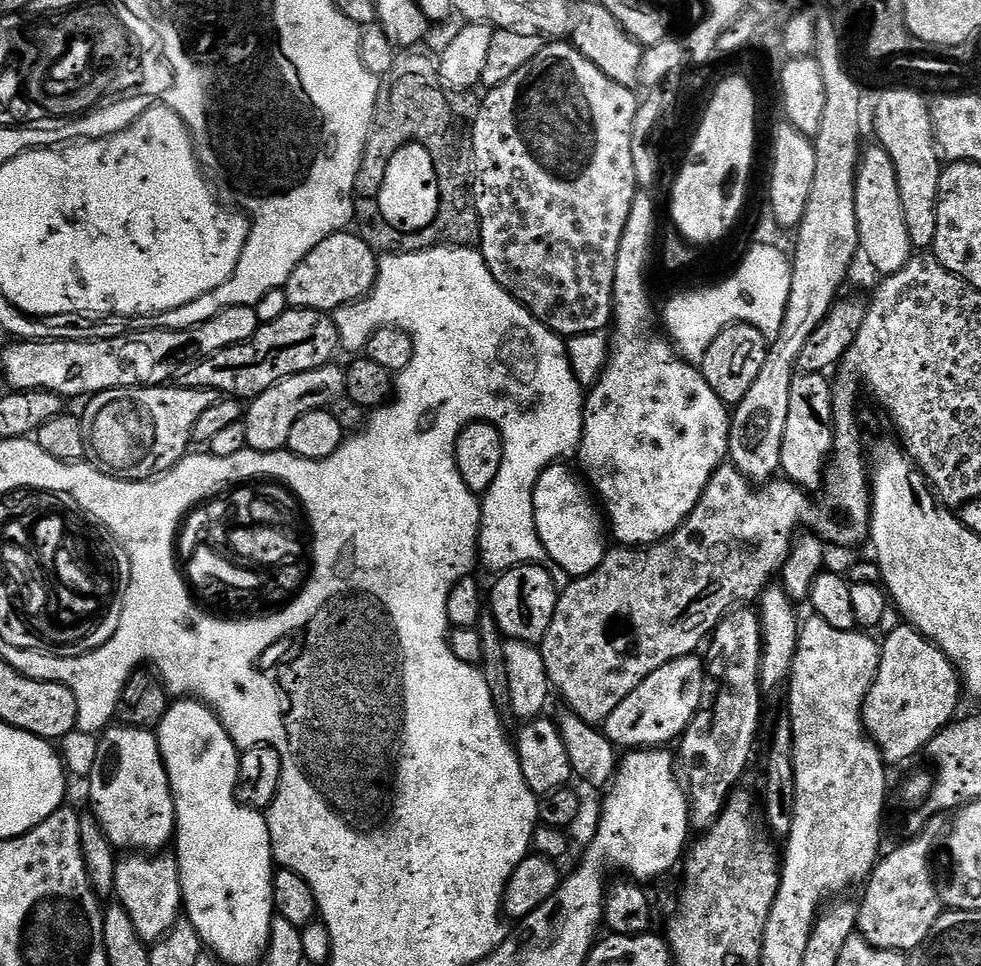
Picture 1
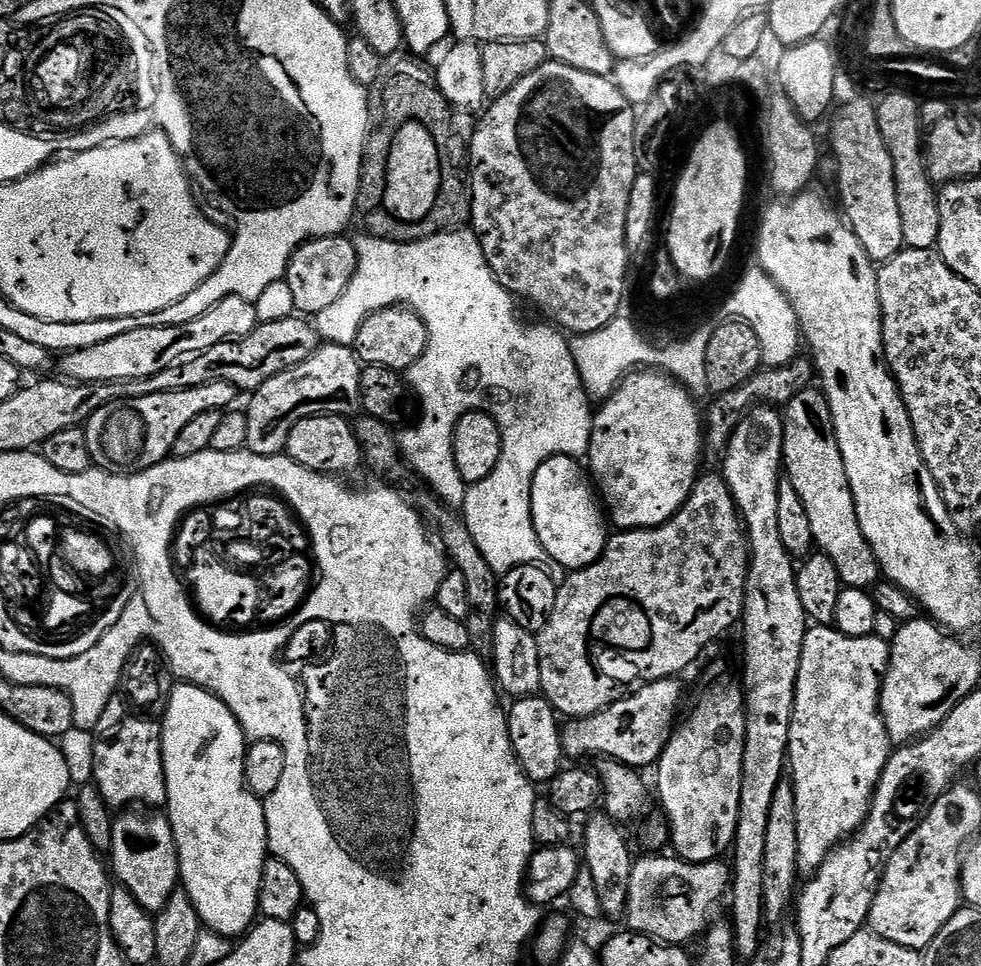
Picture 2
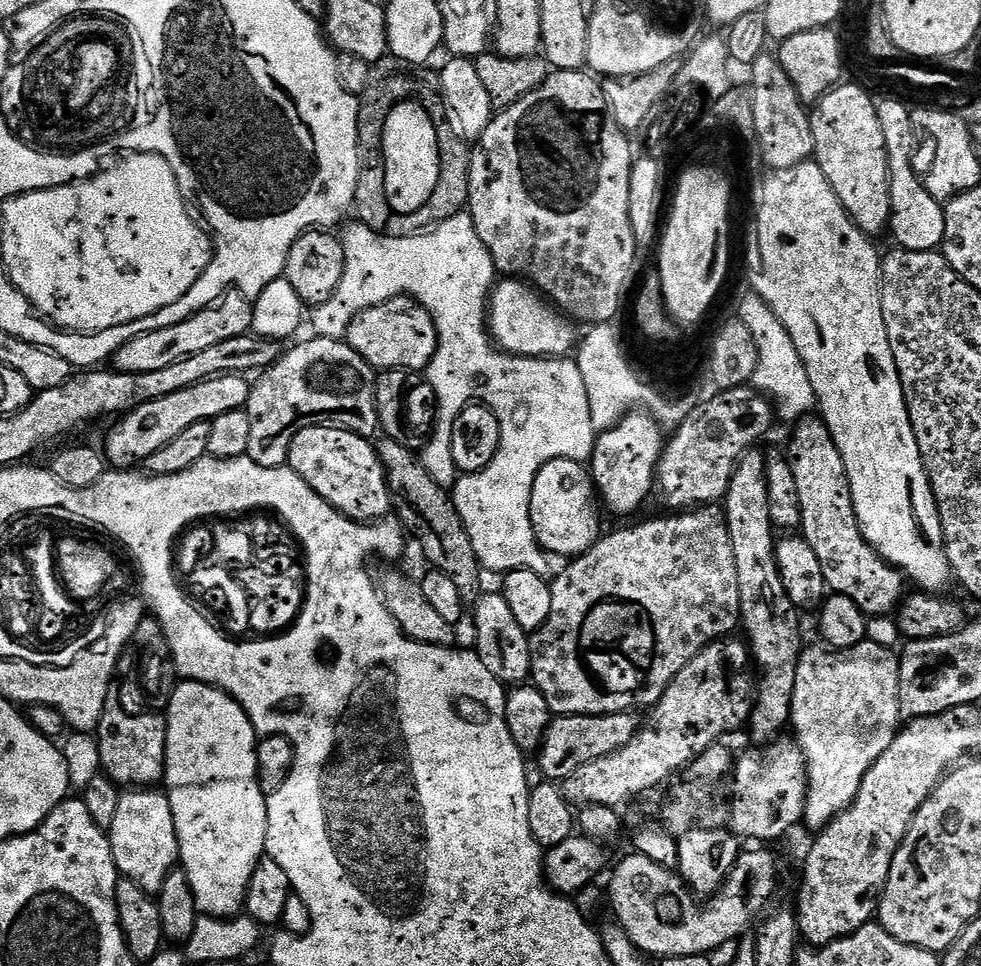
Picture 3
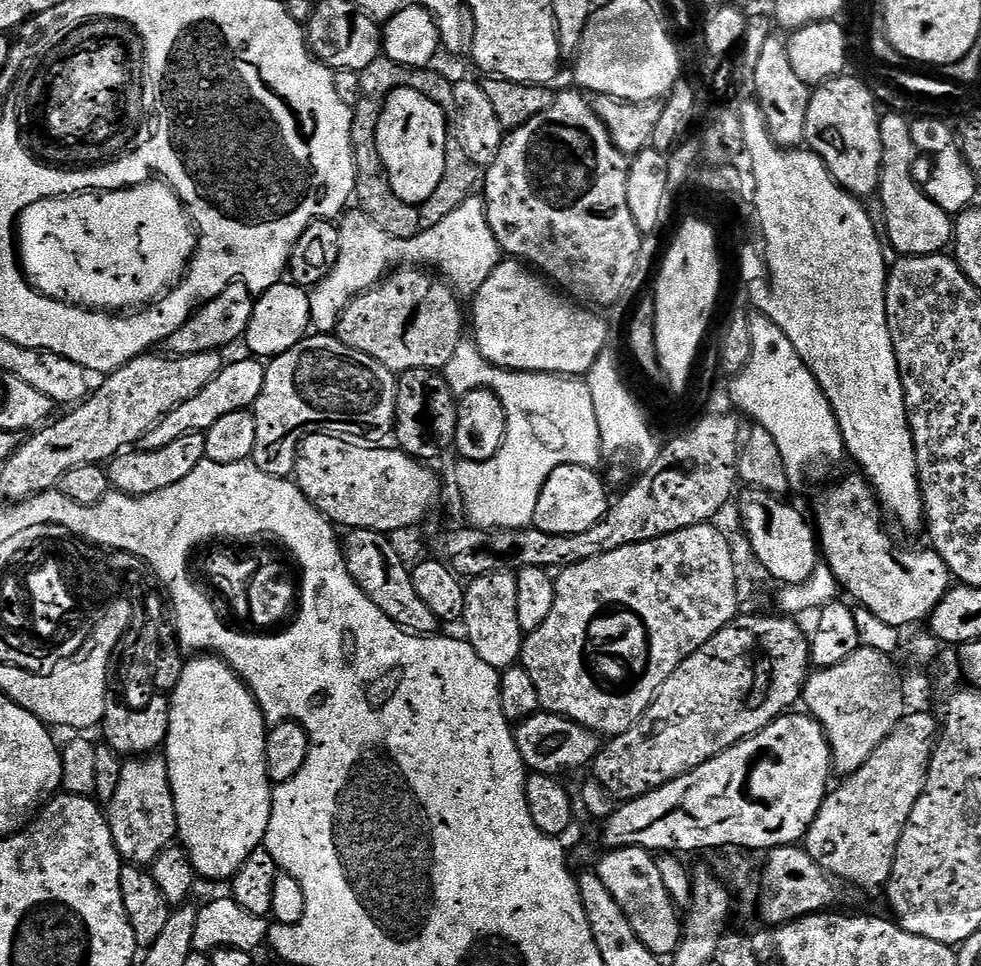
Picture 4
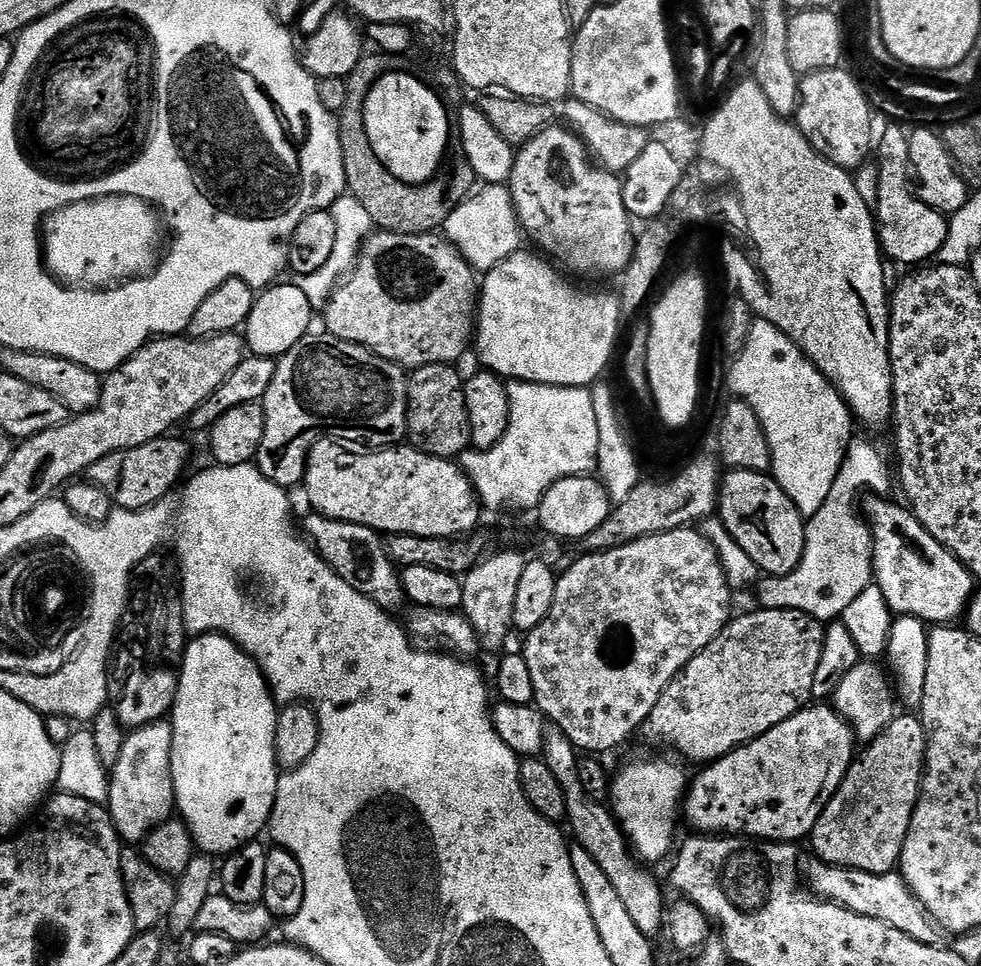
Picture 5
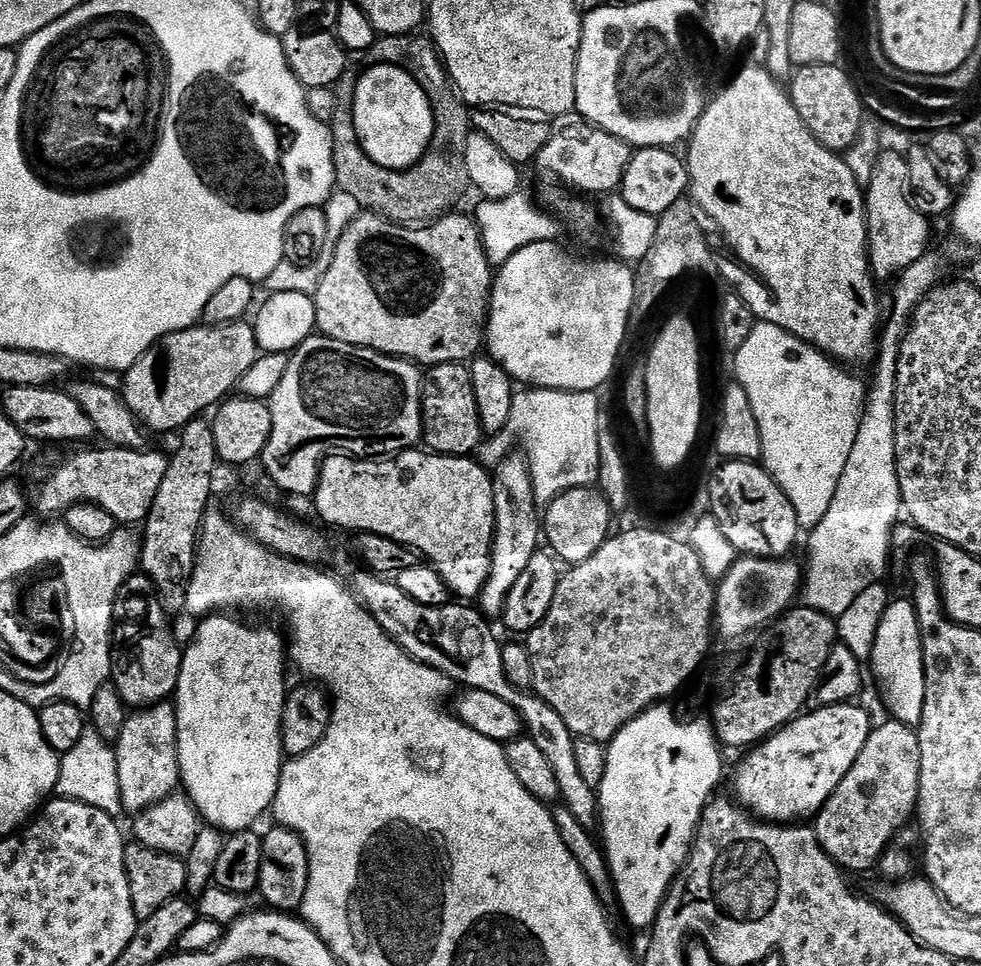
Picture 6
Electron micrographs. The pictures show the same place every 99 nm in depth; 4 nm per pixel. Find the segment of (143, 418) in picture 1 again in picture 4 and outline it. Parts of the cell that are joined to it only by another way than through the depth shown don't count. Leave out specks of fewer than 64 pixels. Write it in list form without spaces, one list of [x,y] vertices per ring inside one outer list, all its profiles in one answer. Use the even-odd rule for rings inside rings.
[[[247,358],[248,360],[236,360],[225,363],[220,373],[198,394],[194,394],[186,402],[182,402],[169,416],[162,417],[158,423],[146,433],[142,441],[143,447],[147,450],[158,450],[162,446],[170,446],[170,442],[178,442],[191,432],[207,432],[218,418],[226,414],[234,414],[234,410],[249,411],[255,405],[258,394],[262,394],[262,382],[266,382],[264,373],[265,365],[259,359]]]

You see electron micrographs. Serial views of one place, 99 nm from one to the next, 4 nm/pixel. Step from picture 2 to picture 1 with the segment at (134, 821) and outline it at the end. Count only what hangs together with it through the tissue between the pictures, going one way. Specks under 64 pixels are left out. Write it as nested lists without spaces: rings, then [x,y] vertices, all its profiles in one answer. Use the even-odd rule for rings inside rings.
[[[124,854],[116,861],[116,873],[114,874],[114,896],[122,905],[130,918],[134,921],[134,926],[138,929],[138,934],[149,946],[155,944],[162,934],[166,934],[182,916],[182,905],[184,895],[182,894],[182,882],[180,881],[180,867],[172,854]]]

